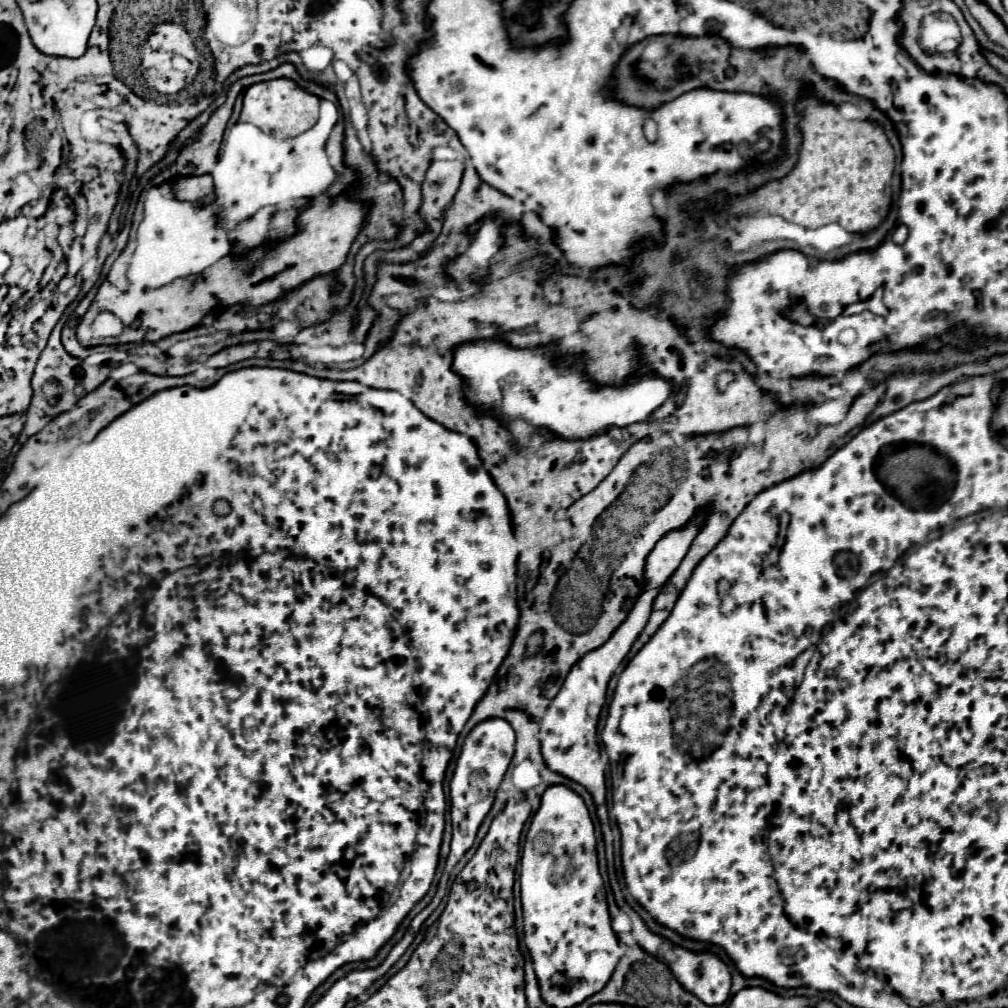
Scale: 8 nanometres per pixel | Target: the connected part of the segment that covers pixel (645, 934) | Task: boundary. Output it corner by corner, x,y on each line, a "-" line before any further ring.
633,911
627,917
615,917
612,920
612,929
616,933
630,932
634,935
636,943
644,951
650,951
650,955
654,955
656,959
662,959
662,963
666,963
670,967
670,971
674,971
674,977
678,979
678,983
682,983
682,987
686,987
686,991
690,991
692,995
698,995
698,999
702,999
702,1003
722,1005
728,1001
728,997
730,997
730,973
728,973
726,965
714,953
692,953
688,949
674,947
670,941
648,931
644,921

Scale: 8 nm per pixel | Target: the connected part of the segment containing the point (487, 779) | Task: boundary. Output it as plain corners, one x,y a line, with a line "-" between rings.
486,719
478,723
464,741
462,753
456,761
454,777
450,781
450,799
452,799
452,847
446,861
446,869
454,869
454,865
462,859
462,855
472,847
478,827
484,817
492,809
496,789
512,761
514,755
514,729
504,719

